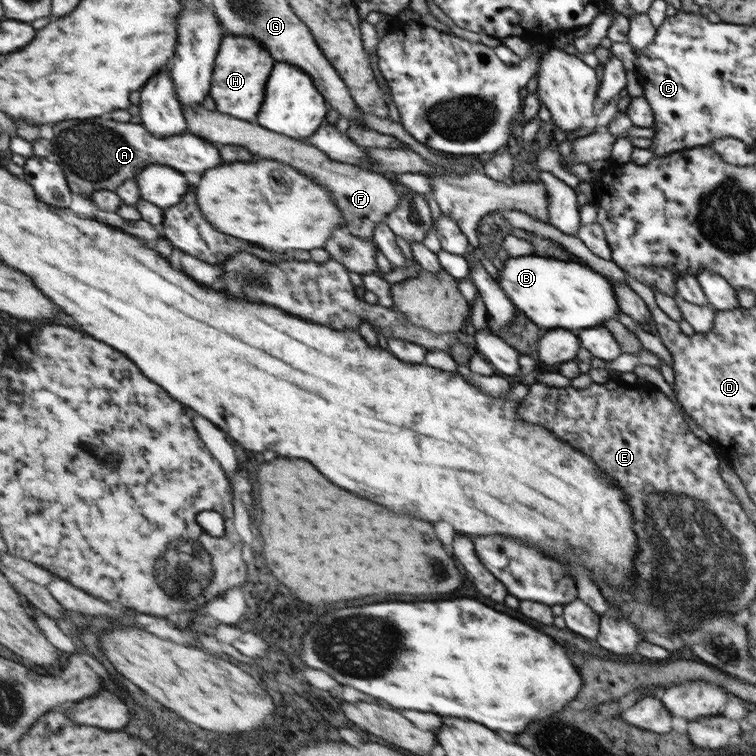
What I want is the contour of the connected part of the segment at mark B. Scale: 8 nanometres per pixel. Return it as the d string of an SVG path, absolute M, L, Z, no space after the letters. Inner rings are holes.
M528 255L508 257L502 263L496 281L499 288L505 293L509 302L541 331L553 328L584 329L604 324L605 319L617 319L619 306L617 306L616 295L613 294L613 286L601 274L579 261L563 262L563 260L543 258L539 255Z

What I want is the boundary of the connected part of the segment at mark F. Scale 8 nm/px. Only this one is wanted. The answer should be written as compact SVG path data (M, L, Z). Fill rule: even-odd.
M198 107L196 110L185 109L185 117L188 118L188 129L190 134L195 134L201 138L207 138L211 142L221 142L221 144L239 144L249 148L251 152L259 154L261 158L275 158L281 162L289 162L289 166L297 168L301 173L313 176L313 181L321 183L331 191L331 197L335 199L337 209L343 215L343 228L353 236L372 240L373 230L385 214L396 209L400 196L395 193L393 182L383 177L379 172L363 170L351 164L335 162L325 153L317 150L313 145L303 143L293 138L285 138L281 134L275 134L271 130L265 130L259 124L243 122L239 118L233 118L229 114L221 112L211 112L207 108Z

